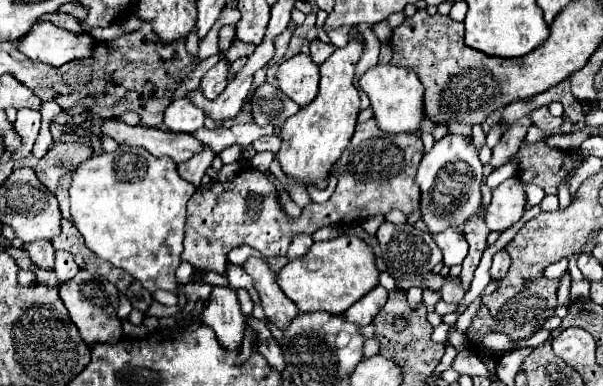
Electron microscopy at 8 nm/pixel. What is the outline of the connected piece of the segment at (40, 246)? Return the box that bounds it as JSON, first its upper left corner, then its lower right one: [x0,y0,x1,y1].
[24,239,54,269]

